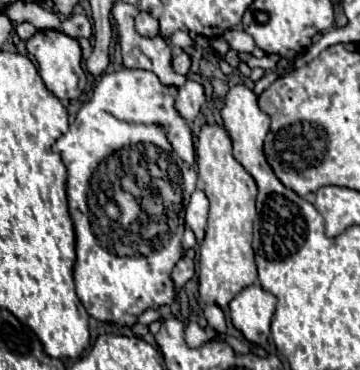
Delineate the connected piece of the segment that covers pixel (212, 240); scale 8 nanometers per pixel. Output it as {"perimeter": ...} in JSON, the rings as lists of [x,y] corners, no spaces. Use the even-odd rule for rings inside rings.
{"perimeter":[[[207,123],[201,127],[197,143],[197,173],[211,203],[207,233],[199,249],[199,297],[205,303],[227,307],[229,301],[247,285],[257,281],[253,259],[253,217],[257,187],[245,167],[233,157],[233,141],[223,125]]]}

